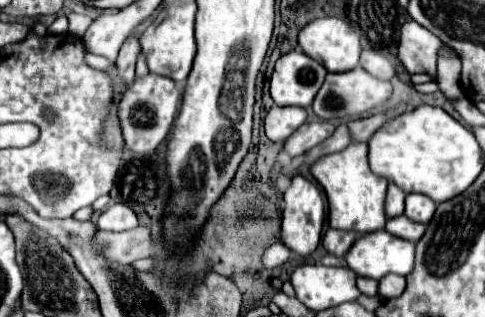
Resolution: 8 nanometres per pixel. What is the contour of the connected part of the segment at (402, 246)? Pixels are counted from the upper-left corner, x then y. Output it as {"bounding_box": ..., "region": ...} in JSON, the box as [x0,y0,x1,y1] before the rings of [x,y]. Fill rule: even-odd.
{"bounding_box":[347,229,415,279],"region":[[[385,229],[361,235],[347,251],[347,267],[359,277],[381,279],[387,273],[407,275],[415,263],[415,243],[387,233]]]}

